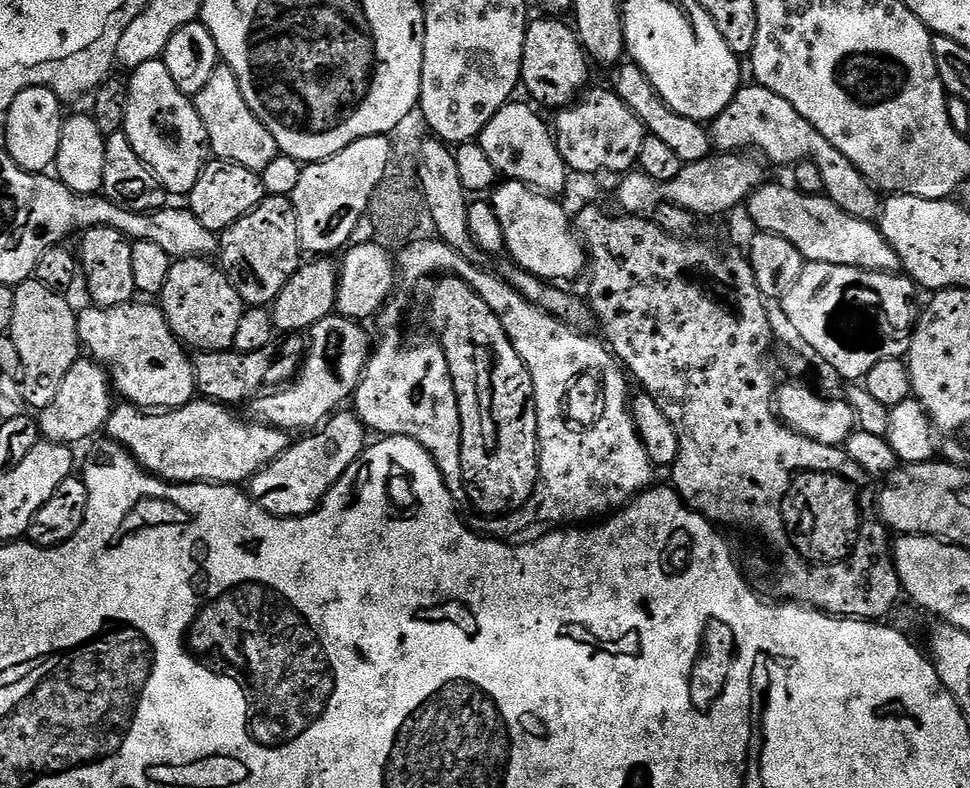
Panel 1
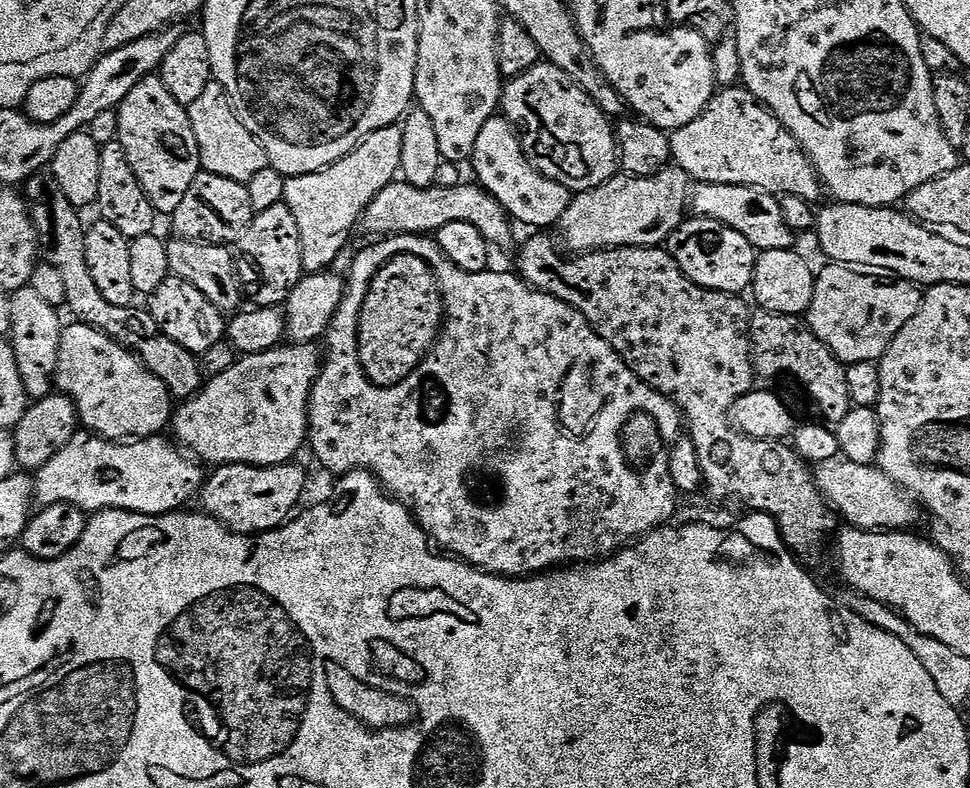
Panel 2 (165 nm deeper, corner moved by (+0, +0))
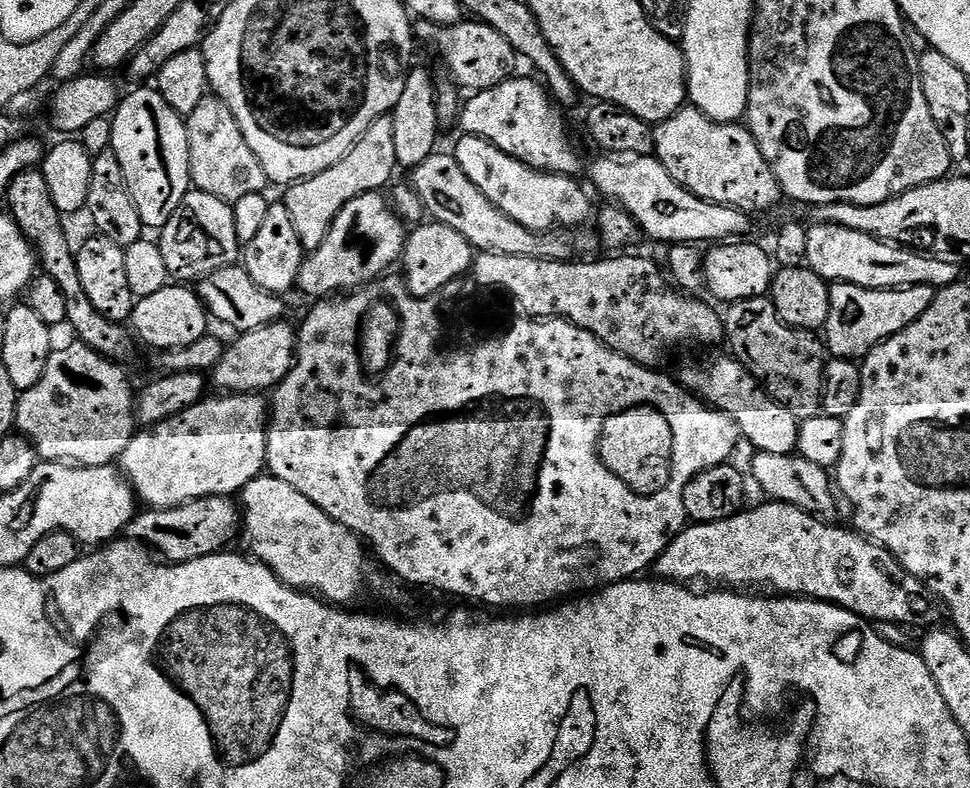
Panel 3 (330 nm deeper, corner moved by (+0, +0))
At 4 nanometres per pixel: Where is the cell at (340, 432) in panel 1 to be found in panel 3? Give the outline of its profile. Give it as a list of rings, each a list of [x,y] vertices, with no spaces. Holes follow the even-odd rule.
[[[211,496],[173,508],[144,510],[124,527],[123,535],[147,546],[153,553],[161,552],[169,564],[188,564],[198,558],[225,551],[232,539],[237,539],[242,524],[242,512],[235,499]]]

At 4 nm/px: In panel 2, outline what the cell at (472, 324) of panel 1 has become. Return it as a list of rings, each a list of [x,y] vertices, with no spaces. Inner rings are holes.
[[[414,254],[398,256],[373,278],[358,326],[358,350],[364,373],[380,388],[392,388],[402,379],[400,344],[412,362],[428,355],[445,321],[444,298],[430,265]]]

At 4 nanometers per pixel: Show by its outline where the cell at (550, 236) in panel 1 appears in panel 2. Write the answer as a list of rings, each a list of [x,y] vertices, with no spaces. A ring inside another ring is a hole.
[[[403,182],[387,184],[364,211],[359,227],[373,232],[373,237],[383,238],[395,236],[397,233],[435,234],[442,226],[450,226],[450,222],[470,222],[470,226],[478,226],[478,230],[488,239],[489,245],[510,247],[513,225],[508,213],[485,188],[480,187],[479,183],[471,183],[461,182],[453,188],[419,188]]]

